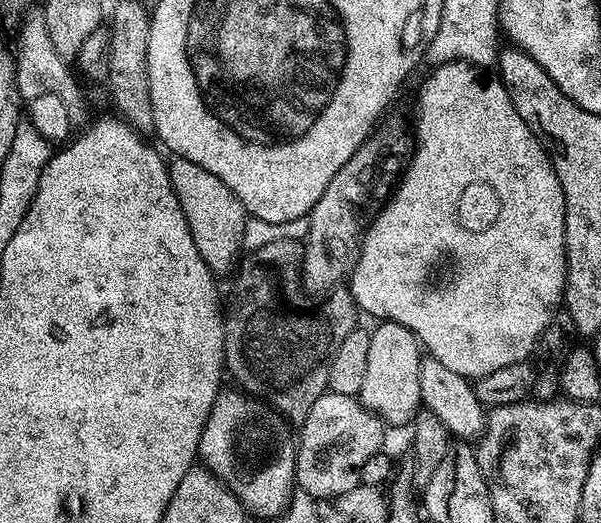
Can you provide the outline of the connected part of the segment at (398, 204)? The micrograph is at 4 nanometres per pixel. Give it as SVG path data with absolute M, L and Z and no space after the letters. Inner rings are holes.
M461 61L438 65L432 71L434 73L426 79L421 89L413 160L409 162L389 200L381 206L381 212L369 222L369 228L361 239L361 260L348 278L347 288L361 311L369 308L373 301L393 301L394 307L401 309L401 325L417 336L428 356L439 359L439 363L455 371L455 375L476 379L491 375L491 371L499 371L499 367L507 367L507 363L526 360L530 356L528 353L536 350L542 331L554 324L553 312L559 309L565 296L565 196L555 175L553 161L531 127L519 119L519 111L515 111L511 95L507 95L496 76Z

